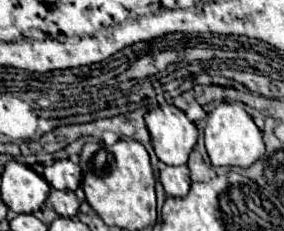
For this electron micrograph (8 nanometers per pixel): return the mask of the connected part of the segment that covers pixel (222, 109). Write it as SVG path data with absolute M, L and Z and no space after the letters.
M220 103L206 119L204 129L206 151L212 165L228 165L228 167L250 167L264 153L262 133L252 121L252 117L238 103Z

